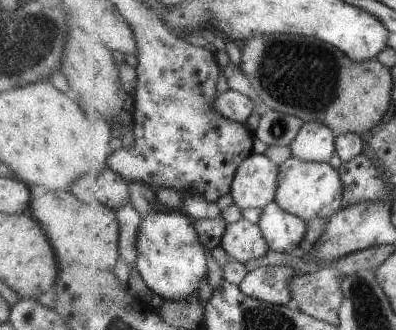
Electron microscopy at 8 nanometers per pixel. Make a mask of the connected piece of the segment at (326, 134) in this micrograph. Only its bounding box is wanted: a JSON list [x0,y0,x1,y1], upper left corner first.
[291,121,337,162]

